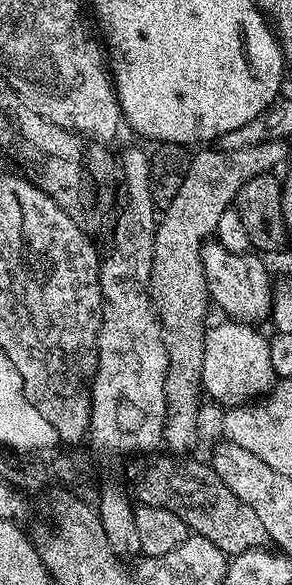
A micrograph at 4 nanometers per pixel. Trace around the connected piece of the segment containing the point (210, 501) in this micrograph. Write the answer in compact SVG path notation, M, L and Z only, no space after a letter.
M194 457L170 458L174 459L149 460L151 463L138 479L136 499L139 504L176 513L193 534L208 537L228 557L267 546L266 530L260 517L256 517L256 509L252 509L252 505L244 505L244 501L240 501L224 481L220 481L209 462L197 463L190 459Z

